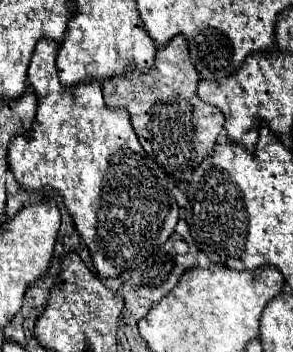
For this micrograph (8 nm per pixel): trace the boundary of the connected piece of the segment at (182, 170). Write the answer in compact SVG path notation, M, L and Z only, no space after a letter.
M177 35L165 47L157 47L149 73L129 71L129 75L117 75L117 79L105 79L102 91L109 107L125 107L129 111L143 149L175 179L185 179L205 155L213 153L213 145L223 129L223 113L199 99L197 69L189 59L183 35Z

